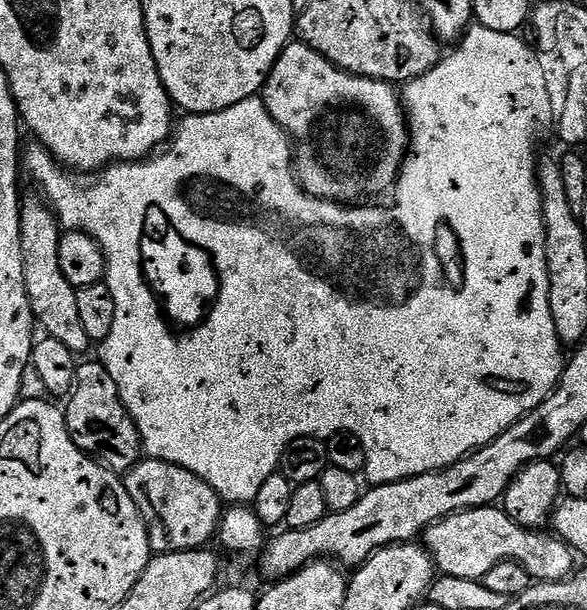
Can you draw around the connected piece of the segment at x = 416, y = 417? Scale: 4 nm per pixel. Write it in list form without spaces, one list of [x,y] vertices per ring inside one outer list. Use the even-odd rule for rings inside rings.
[[[477,22],[471,23],[470,27],[466,29],[464,39],[455,47],[459,48],[451,56],[450,53],[443,55],[442,59],[438,61],[438,65],[432,70],[428,70],[420,78],[409,81],[405,85],[404,107],[408,113],[412,154],[407,155],[406,161],[402,163],[400,179],[392,192],[392,196],[394,195],[398,201],[391,208],[347,206],[338,203],[337,200],[317,200],[314,196],[309,196],[298,183],[298,177],[294,175],[294,153],[290,137],[274,121],[272,114],[268,114],[266,105],[258,98],[236,102],[236,106],[225,108],[219,112],[187,115],[186,121],[183,124],[181,121],[177,125],[165,150],[159,151],[145,160],[115,162],[89,178],[83,178],[81,175],[67,170],[54,159],[54,155],[47,148],[33,146],[34,148],[27,147],[25,149],[25,171],[30,171],[31,178],[42,187],[41,195],[52,205],[59,225],[72,232],[87,232],[102,247],[102,252],[106,256],[106,279],[104,282],[108,286],[108,290],[112,290],[112,298],[116,298],[116,323],[112,326],[112,334],[108,334],[108,338],[101,341],[100,363],[106,367],[108,374],[112,374],[112,382],[116,382],[118,387],[118,398],[128,410],[130,417],[136,422],[138,433],[142,439],[143,453],[149,459],[163,460],[172,462],[176,466],[184,466],[184,470],[192,470],[192,474],[204,478],[204,482],[208,482],[208,486],[212,486],[212,490],[216,490],[216,494],[222,497],[223,501],[234,506],[250,506],[253,505],[256,494],[260,494],[260,486],[264,486],[264,482],[268,482],[268,478],[272,478],[279,471],[282,455],[286,452],[289,444],[296,442],[296,438],[308,438],[309,436],[329,438],[337,432],[349,432],[351,436],[360,438],[366,451],[368,473],[370,472],[369,483],[371,485],[391,484],[420,474],[438,472],[441,468],[456,463],[457,460],[463,460],[477,448],[491,444],[497,436],[504,434],[513,424],[520,422],[520,418],[524,418],[532,410],[536,410],[536,406],[540,406],[553,394],[558,386],[558,379],[562,377],[564,345],[562,339],[556,334],[556,322],[552,322],[548,258],[546,257],[546,230],[542,217],[542,193],[538,188],[536,159],[534,160],[534,128],[540,127],[541,124],[549,125],[552,115],[548,86],[545,84],[544,70],[541,69],[538,61],[538,53],[531,45],[529,48],[520,37],[521,35],[513,32],[488,30],[488,26]]]

